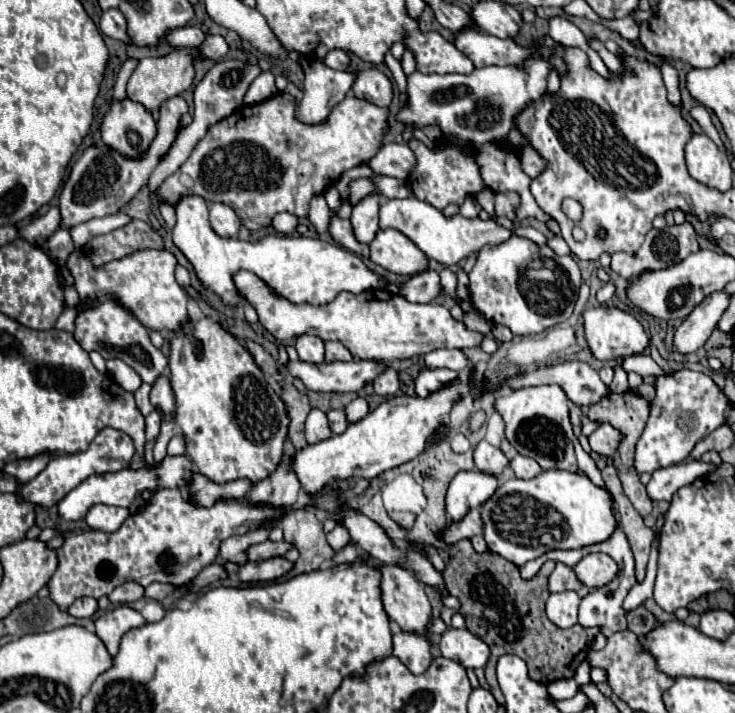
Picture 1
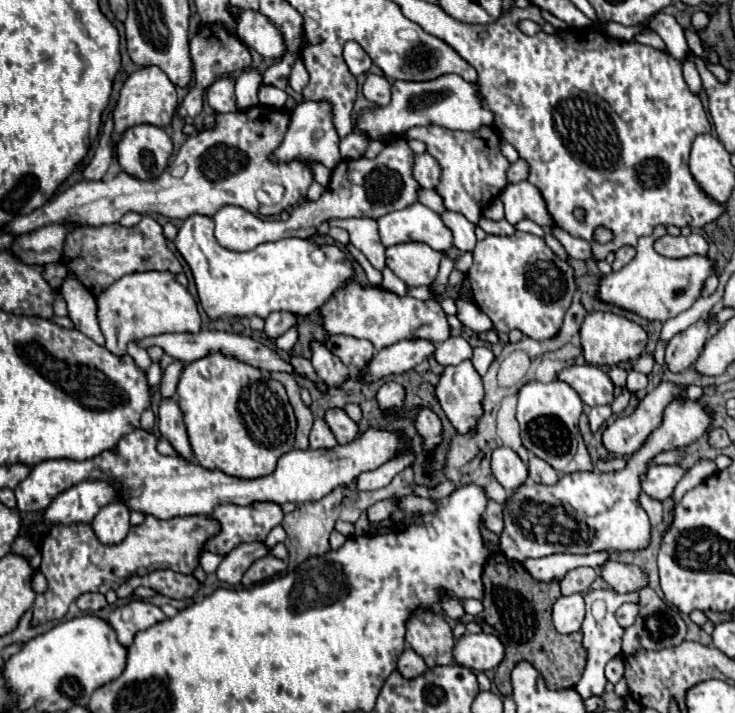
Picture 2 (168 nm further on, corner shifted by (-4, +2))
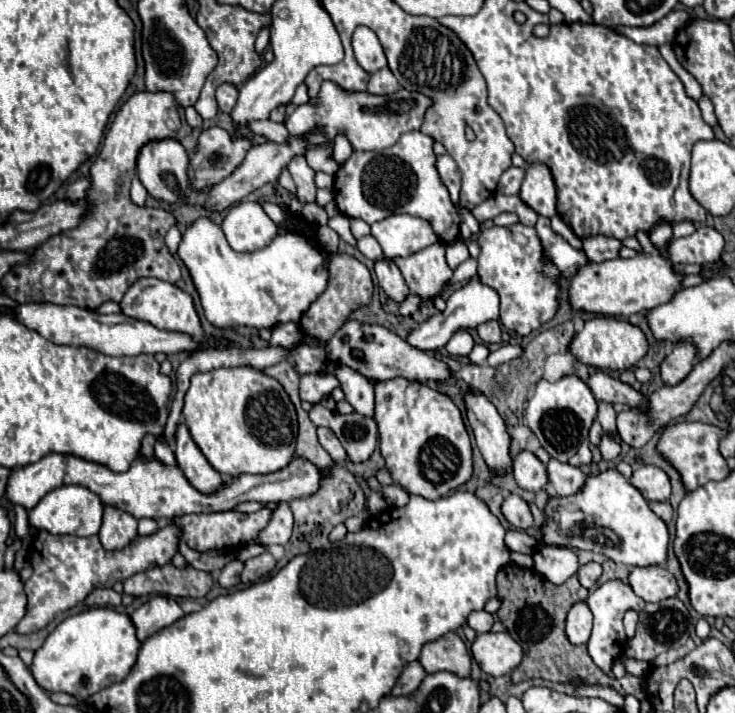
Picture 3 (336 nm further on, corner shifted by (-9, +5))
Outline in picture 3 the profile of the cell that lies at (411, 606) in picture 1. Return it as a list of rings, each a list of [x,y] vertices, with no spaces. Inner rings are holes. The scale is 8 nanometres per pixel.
[[[455,632],[443,634],[441,638],[427,642],[421,648],[419,662],[429,674],[439,670],[449,670],[459,676],[469,676],[469,670],[471,670],[471,656],[463,640]]]

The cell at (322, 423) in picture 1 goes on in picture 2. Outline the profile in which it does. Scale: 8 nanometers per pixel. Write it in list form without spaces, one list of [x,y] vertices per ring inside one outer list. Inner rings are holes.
[[[316,419],[312,433],[310,433],[310,447],[312,449],[332,449],[336,445],[338,443],[336,443],[332,431],[328,429],[328,425],[324,423],[324,419]]]

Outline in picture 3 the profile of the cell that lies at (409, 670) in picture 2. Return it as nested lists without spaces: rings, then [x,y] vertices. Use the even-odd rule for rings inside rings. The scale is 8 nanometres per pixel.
[[[419,660],[409,662],[409,664],[403,668],[403,672],[401,672],[401,676],[399,676],[395,688],[391,690],[391,694],[393,694],[393,696],[399,696],[399,694],[411,694],[411,692],[423,682],[425,676],[427,676],[427,674],[425,674],[425,668],[421,666]]]

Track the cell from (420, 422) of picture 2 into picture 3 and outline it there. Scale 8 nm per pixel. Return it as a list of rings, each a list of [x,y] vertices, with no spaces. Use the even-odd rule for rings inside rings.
[[[407,378],[377,382],[373,418],[379,426],[387,470],[409,494],[437,500],[471,478],[471,440],[459,408],[445,394]]]

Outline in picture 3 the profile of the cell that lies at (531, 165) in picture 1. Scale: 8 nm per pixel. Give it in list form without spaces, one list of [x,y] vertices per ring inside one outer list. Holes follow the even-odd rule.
[[[511,166],[509,170],[503,172],[503,176],[499,180],[499,186],[497,186],[497,192],[501,192],[501,194],[519,194],[523,178],[525,178],[525,168]]]

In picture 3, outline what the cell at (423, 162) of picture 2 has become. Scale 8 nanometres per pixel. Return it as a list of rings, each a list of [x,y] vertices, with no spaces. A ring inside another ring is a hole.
[[[443,154],[443,156],[437,156],[435,168],[437,168],[439,176],[441,176],[441,182],[447,186],[447,190],[451,194],[451,200],[457,202],[459,200],[459,188],[461,188],[457,164],[453,162],[453,158],[449,154]]]

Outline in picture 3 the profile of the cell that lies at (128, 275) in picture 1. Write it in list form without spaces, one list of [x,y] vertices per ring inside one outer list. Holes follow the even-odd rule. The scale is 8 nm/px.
[[[139,278],[127,292],[125,298],[119,302],[121,312],[129,318],[137,318],[141,322],[149,322],[157,328],[165,328],[171,332],[187,332],[191,334],[197,342],[203,342],[203,328],[199,322],[199,314],[195,310],[195,302],[193,298],[177,288],[171,282],[159,280],[159,278]]]

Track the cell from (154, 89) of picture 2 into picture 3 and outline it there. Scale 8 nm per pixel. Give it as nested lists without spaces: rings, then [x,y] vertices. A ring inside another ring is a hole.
[[[135,92],[127,98],[127,102],[119,108],[119,112],[115,114],[115,120],[105,136],[103,148],[97,156],[97,160],[91,166],[91,190],[87,192],[89,202],[93,204],[93,210],[85,216],[85,220],[65,232],[63,236],[53,236],[49,238],[45,244],[37,246],[33,250],[31,256],[31,264],[29,266],[15,266],[3,280],[3,288],[5,294],[11,296],[17,302],[51,302],[51,304],[71,304],[71,306],[79,306],[79,308],[87,308],[87,310],[95,310],[97,306],[101,306],[107,300],[119,302],[123,298],[123,294],[127,292],[127,288],[143,276],[155,276],[167,282],[177,282],[181,278],[181,268],[175,260],[175,256],[169,252],[167,244],[165,244],[165,234],[167,230],[175,224],[173,214],[169,214],[167,210],[161,208],[139,208],[129,200],[129,186],[131,180],[135,176],[135,160],[137,160],[137,152],[141,146],[145,146],[147,142],[153,140],[161,140],[161,138],[175,138],[175,132],[181,128],[181,118],[179,118],[179,106],[173,98],[173,94],[169,92]],[[51,272],[53,274],[53,284],[45,286],[43,284],[43,274]]]

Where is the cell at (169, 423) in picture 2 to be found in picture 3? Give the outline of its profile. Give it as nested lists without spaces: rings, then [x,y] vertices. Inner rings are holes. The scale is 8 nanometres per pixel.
[[[183,422],[177,426],[177,434],[175,434],[175,458],[185,478],[189,478],[189,482],[197,490],[211,494],[221,488],[223,476],[215,472],[213,466],[203,458],[201,450],[197,448],[197,444],[189,434],[189,428]]]

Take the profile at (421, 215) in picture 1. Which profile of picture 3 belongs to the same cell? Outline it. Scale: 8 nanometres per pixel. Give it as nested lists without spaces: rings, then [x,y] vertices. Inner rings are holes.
[[[393,214],[381,222],[371,224],[371,236],[375,236],[389,258],[409,256],[441,240],[429,222],[409,214]]]

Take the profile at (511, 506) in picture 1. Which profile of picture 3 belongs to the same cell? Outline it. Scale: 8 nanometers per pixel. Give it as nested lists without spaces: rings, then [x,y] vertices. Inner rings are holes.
[[[615,468],[597,472],[587,476],[581,490],[569,498],[549,498],[545,510],[545,524],[541,528],[543,546],[557,546],[557,548],[577,548],[577,550],[591,550],[607,556],[613,562],[623,562],[627,566],[651,566],[651,564],[665,564],[667,560],[667,544],[669,532],[667,526],[653,510],[649,508],[643,494]]]

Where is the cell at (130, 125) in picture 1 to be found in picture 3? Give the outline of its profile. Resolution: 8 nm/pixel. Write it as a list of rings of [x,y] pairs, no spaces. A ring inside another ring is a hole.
[[[165,138],[157,142],[147,142],[137,156],[137,176],[141,184],[147,188],[147,192],[165,202],[165,204],[175,204],[179,202],[185,194],[189,194],[189,176],[187,176],[187,164],[189,156],[185,148],[175,140],[175,138]]]

